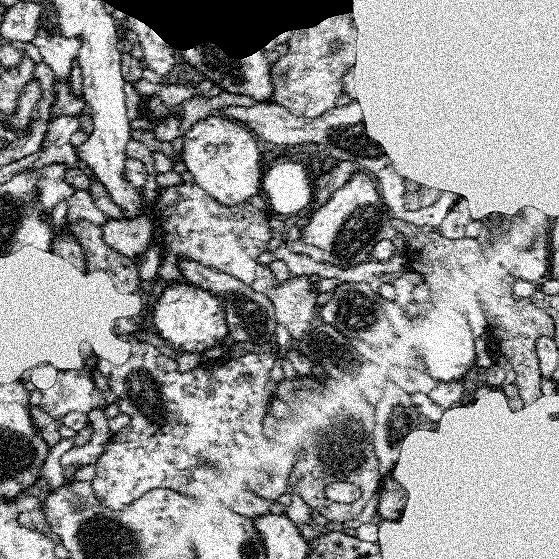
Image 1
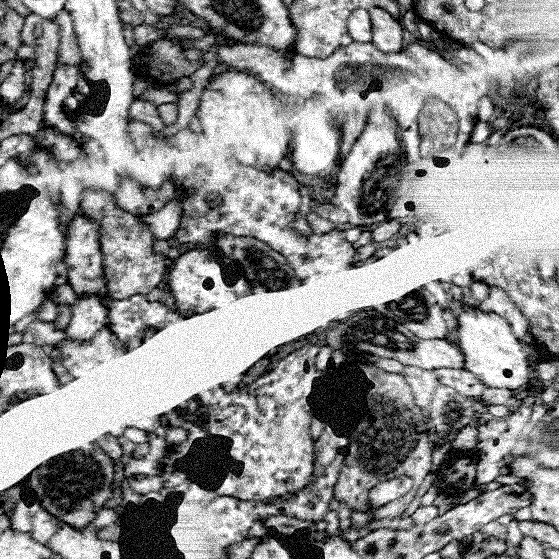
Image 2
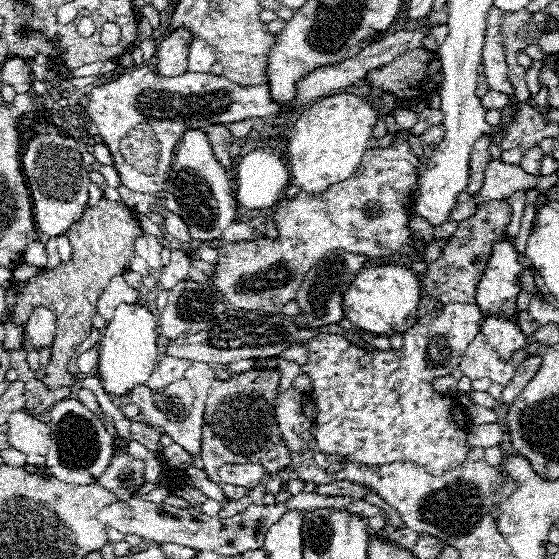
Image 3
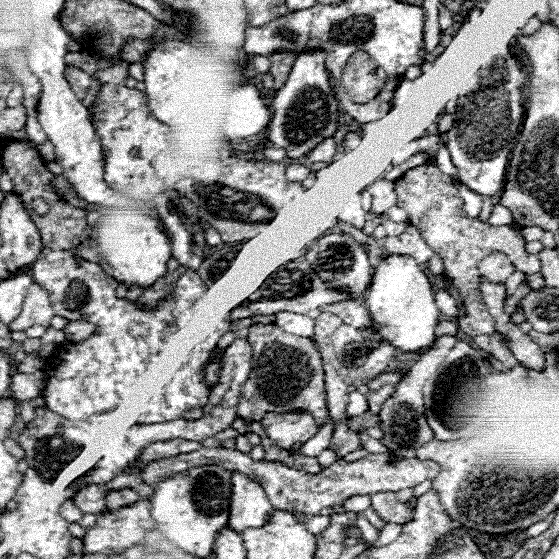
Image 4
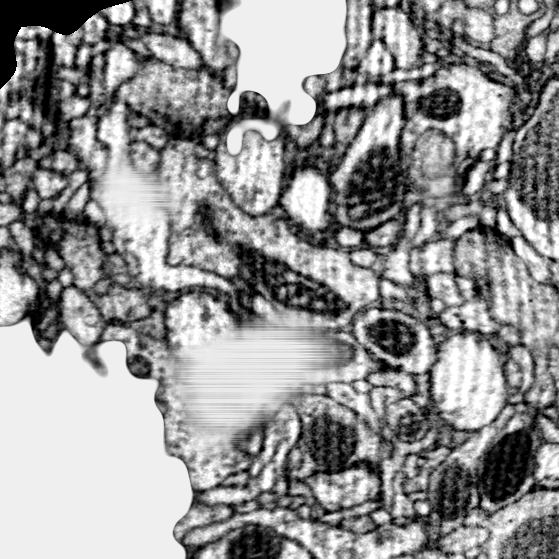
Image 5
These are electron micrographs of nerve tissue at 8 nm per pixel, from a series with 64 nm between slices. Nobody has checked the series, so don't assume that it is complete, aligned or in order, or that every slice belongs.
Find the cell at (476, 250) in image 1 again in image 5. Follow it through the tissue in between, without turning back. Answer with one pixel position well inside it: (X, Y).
(515, 298)

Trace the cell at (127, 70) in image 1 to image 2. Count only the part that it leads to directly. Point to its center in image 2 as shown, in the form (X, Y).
(131, 17)

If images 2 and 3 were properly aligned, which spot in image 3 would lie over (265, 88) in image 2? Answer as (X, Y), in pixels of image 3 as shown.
(309, 106)

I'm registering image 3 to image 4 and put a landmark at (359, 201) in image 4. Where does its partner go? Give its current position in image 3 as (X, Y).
(170, 252)

